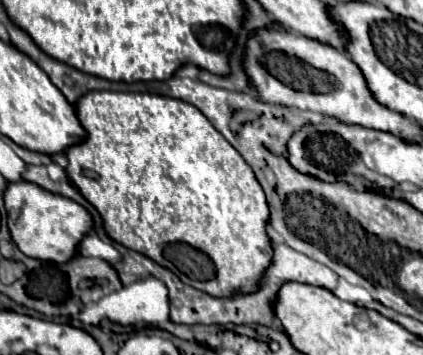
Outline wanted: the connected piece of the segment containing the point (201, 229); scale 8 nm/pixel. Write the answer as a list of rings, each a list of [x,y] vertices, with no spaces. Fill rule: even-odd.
[[[101,90],[81,96],[75,110],[87,138],[65,150],[69,162],[65,172],[81,196],[101,214],[105,234],[111,240],[141,252],[171,270],[181,282],[211,296],[231,294],[239,286],[255,286],[255,278],[271,262],[271,242],[265,232],[269,214],[265,194],[241,154],[195,106],[159,94]],[[83,168],[95,172],[97,178],[81,176]],[[171,244],[177,244],[177,248],[167,250]]]

